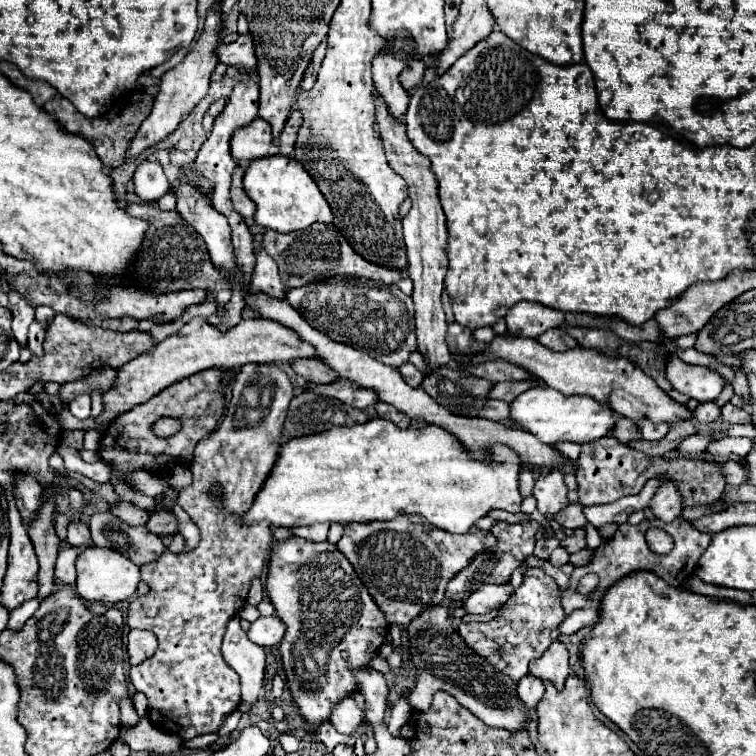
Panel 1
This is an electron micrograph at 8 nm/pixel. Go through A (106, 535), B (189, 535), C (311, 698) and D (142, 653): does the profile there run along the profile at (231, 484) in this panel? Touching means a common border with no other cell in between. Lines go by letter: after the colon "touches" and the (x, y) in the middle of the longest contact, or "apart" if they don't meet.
A: touches (154, 559)
B: touches (195, 525)
C: touches (268, 553)
D: touches (156, 647)

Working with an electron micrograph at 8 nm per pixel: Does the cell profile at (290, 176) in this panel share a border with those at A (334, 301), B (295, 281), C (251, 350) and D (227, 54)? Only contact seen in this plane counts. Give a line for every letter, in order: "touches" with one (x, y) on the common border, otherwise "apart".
A: apart
B: touches (298, 229)
C: apart
D: apart

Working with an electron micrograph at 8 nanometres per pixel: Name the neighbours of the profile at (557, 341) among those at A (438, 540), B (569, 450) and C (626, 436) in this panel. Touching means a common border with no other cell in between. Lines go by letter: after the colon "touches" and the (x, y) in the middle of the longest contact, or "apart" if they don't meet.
A: apart
B: apart
C: apart

